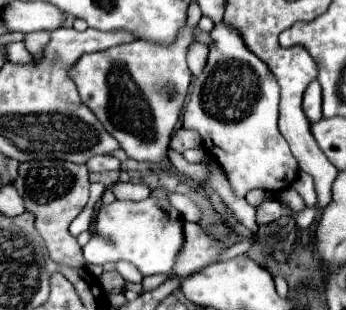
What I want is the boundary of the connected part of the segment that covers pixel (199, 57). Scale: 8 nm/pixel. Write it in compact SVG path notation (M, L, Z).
M194 43L188 51L188 67L194 73L194 77L202 73L202 69L206 67L206 61L208 61L208 47L202 43Z

